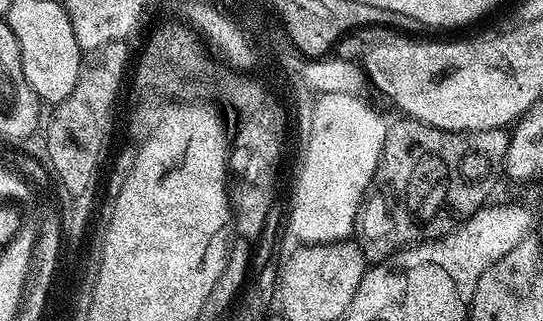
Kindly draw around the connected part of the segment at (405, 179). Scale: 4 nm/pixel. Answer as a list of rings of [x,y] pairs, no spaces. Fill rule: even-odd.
[[[396,117],[396,120],[391,120],[388,123],[386,141],[382,145],[382,153],[380,154],[380,160],[372,178],[372,184],[369,185],[368,193],[364,196],[363,203],[360,204],[360,214],[358,216],[358,235],[360,231],[360,236],[358,236],[358,239],[363,246],[365,260],[383,261],[389,255],[395,255],[397,251],[403,251],[406,247],[439,239],[441,235],[449,235],[457,225],[471,217],[479,207],[485,206],[489,202],[488,194],[496,187],[496,171],[498,175],[506,157],[508,137],[509,132],[503,127],[490,129],[489,131],[443,131],[437,127],[426,125],[417,119]]]

